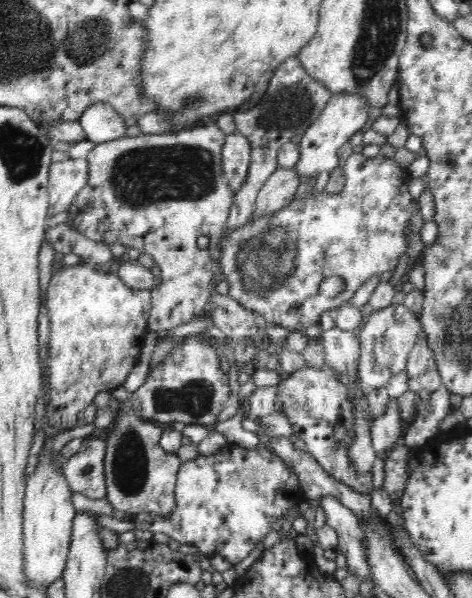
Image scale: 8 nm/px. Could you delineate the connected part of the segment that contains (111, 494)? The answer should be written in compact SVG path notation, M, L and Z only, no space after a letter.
M123 385L113 388L109 393L119 401L119 411L104 441L106 499L115 509L129 512L132 517L143 512L167 517L175 509L174 489L182 463L176 453L167 453L159 445L165 431L160 424L135 415L130 393Z

